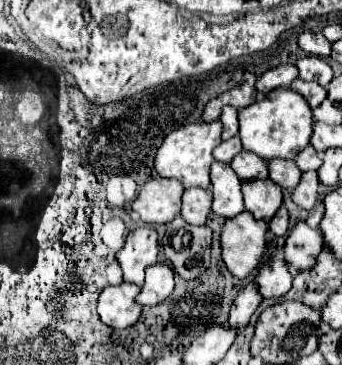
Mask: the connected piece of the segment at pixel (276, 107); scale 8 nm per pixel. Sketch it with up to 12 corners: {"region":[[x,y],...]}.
{"region":[[291,89],[239,111],[243,149],[271,161],[309,145],[313,113]]}

